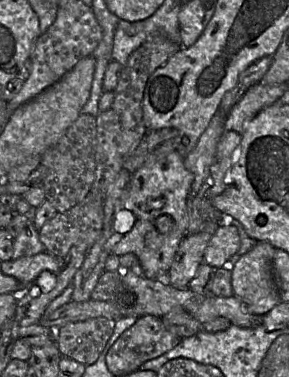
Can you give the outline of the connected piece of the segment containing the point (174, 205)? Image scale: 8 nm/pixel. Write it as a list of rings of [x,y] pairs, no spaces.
[[[177,151],[168,154],[150,154],[144,164],[132,174],[130,194],[124,204],[124,209],[134,215],[135,222],[127,233],[113,237],[110,254],[120,257],[133,253],[138,257],[146,278],[156,279],[160,274],[167,273],[181,241],[187,235],[187,198],[193,182],[194,175],[185,167],[183,157]]]

